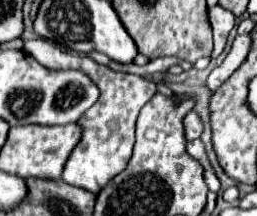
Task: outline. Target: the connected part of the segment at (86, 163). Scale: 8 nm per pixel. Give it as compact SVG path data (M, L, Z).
M47 39L25 41L25 51L49 69L85 69L85 73L89 73L93 81L97 83L101 91L99 101L79 121L79 125L83 127L83 137L79 145L73 149L69 161L65 163L63 181L69 185L87 189L91 193L99 193L115 175L119 175L127 167L133 153L133 145L135 145L137 113L157 93L157 85L139 75L113 71L83 53L71 53Z

